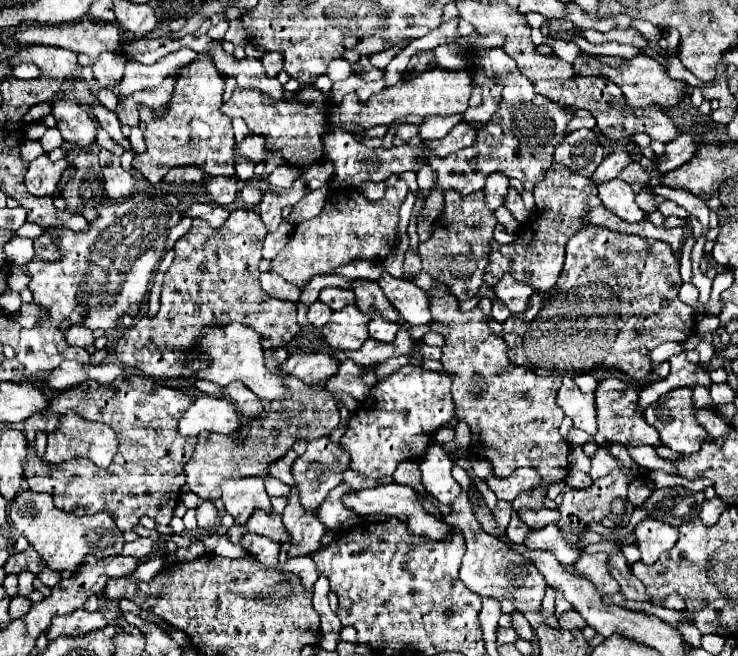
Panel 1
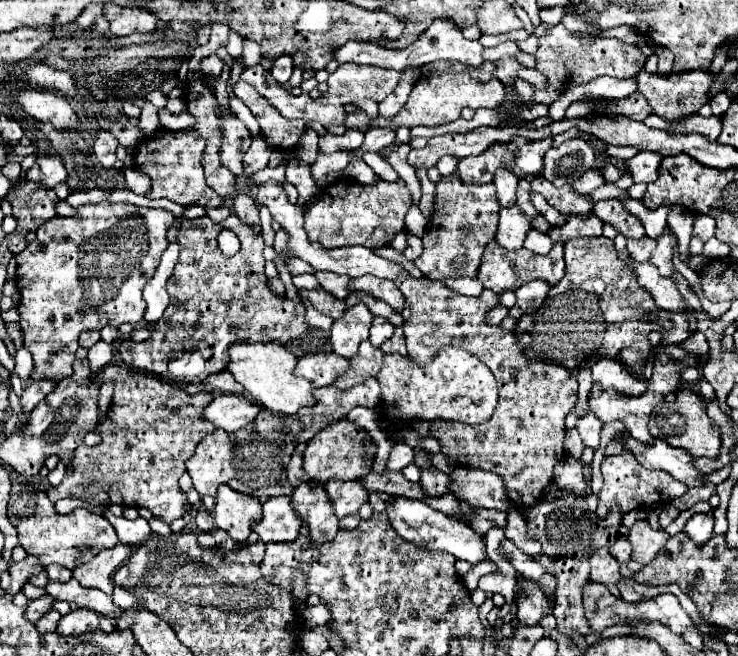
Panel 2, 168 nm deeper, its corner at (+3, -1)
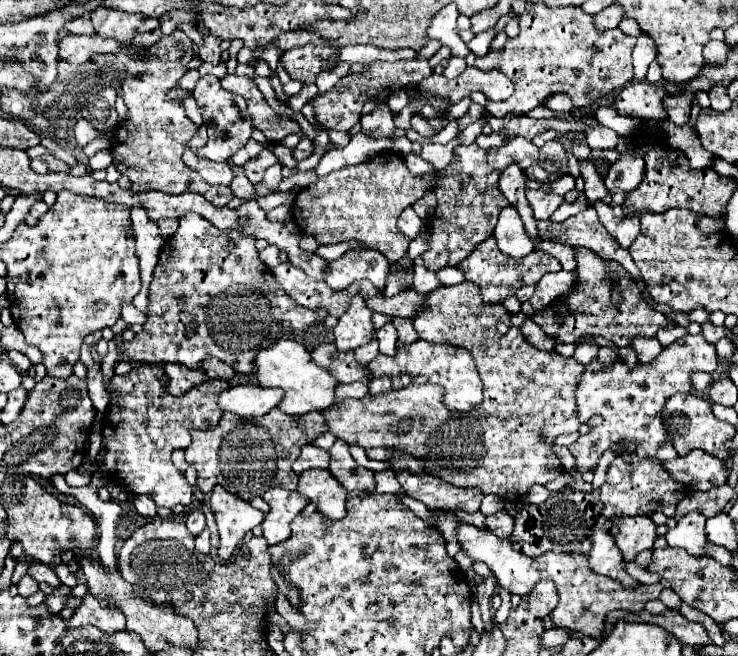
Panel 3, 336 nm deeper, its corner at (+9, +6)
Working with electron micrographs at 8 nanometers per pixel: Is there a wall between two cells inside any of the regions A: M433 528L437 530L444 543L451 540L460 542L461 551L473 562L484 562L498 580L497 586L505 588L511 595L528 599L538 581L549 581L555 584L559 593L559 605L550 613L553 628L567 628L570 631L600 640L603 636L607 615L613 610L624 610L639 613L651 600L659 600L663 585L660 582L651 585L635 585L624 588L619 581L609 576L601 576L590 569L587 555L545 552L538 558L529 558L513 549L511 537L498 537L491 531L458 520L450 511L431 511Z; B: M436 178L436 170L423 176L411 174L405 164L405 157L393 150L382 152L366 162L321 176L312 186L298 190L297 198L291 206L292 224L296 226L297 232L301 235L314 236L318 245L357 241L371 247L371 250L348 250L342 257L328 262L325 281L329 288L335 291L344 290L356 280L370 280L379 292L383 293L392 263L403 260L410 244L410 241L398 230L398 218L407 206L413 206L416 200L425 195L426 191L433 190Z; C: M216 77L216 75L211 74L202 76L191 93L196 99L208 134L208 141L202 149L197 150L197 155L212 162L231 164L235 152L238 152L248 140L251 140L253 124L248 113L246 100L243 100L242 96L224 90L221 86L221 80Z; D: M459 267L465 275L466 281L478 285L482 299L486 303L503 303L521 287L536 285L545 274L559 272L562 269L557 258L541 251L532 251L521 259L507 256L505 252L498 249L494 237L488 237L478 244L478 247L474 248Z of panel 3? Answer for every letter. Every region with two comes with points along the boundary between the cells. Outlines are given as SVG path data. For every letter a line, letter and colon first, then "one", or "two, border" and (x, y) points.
A: one
B: two, border (371, 249), (377, 249), (391, 264)
C: one
D: one

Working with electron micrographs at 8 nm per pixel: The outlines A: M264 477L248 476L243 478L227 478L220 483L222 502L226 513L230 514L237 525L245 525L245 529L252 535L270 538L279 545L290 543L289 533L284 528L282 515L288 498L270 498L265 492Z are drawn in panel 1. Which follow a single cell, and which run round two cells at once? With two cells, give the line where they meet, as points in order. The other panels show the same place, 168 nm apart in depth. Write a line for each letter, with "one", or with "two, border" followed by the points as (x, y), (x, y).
A: two, border (270, 498), (270, 510), (267, 512), (257, 508), (249, 516), (245, 524)

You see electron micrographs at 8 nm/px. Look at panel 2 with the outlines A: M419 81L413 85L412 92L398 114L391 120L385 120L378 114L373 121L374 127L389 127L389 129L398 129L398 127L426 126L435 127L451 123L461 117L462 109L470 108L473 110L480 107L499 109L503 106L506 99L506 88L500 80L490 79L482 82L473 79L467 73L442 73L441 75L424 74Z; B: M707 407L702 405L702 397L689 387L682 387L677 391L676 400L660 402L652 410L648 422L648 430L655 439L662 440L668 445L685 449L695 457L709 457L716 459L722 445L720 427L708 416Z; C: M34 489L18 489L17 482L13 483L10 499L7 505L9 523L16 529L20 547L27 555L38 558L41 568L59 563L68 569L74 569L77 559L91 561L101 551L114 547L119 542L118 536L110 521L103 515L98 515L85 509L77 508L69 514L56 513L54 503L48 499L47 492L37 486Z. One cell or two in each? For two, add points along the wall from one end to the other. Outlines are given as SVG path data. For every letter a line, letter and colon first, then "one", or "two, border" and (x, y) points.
A: one
B: one
C: one

